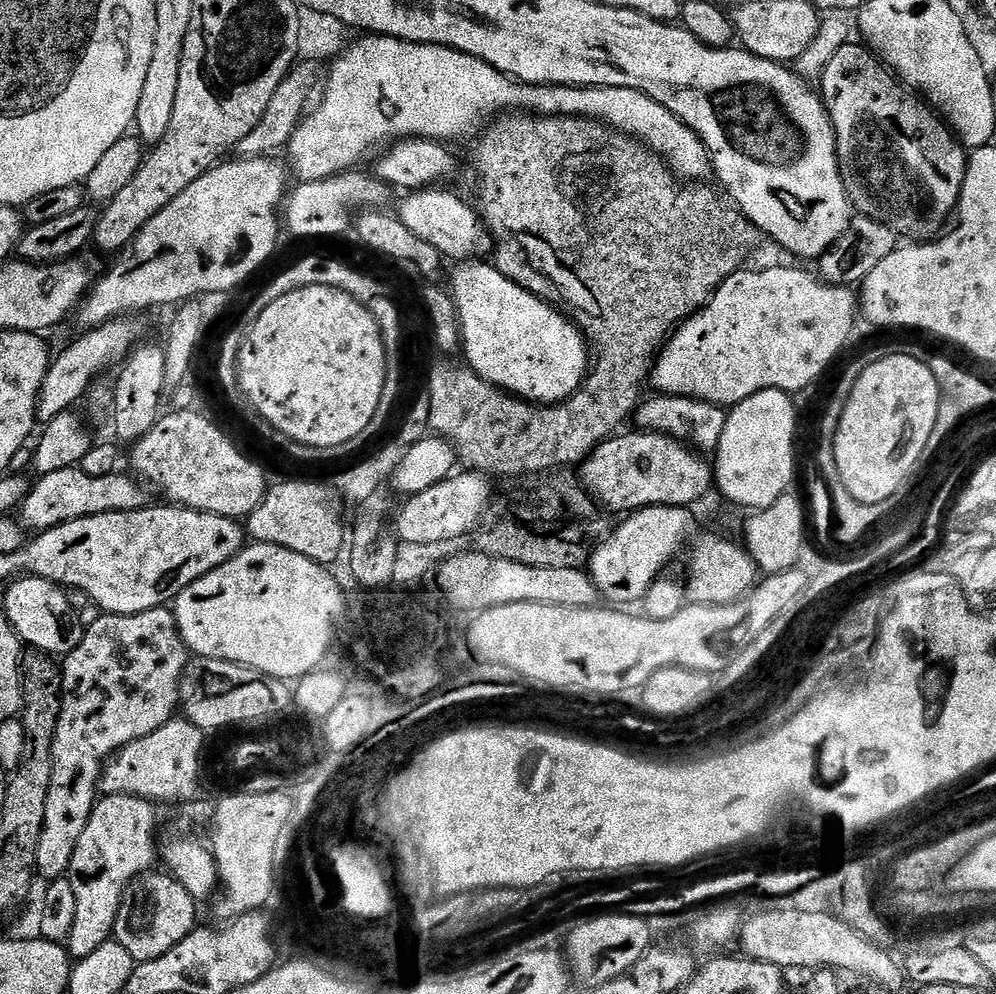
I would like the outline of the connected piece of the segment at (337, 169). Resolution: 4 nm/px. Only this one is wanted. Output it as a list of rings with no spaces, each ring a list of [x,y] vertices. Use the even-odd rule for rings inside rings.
[[[368,34],[359,38],[360,40],[354,43],[351,41],[333,59],[322,102],[305,115],[289,140],[287,152],[289,151],[288,156],[292,159],[290,168],[297,181],[328,179],[355,169],[363,165],[360,163],[371,154],[372,148],[386,143],[387,140],[397,142],[405,137],[424,137],[437,142],[471,141],[485,127],[486,122],[491,121],[501,110],[527,110],[532,114],[546,116],[587,118],[640,141],[652,149],[677,177],[685,181],[700,182],[705,179],[704,175],[709,175],[708,149],[696,132],[687,128],[673,112],[666,110],[666,106],[654,102],[644,92],[633,88],[521,84],[511,76],[494,70],[494,66],[441,44],[415,44],[409,40],[397,40],[395,36],[379,34]]]

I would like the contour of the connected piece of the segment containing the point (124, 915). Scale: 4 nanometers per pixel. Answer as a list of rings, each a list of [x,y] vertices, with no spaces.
[[[149,870],[128,882],[116,915],[114,939],[116,943],[126,946],[130,958],[137,964],[162,958],[166,950],[174,950],[174,946],[178,946],[178,942],[182,942],[182,938],[189,936],[198,926],[198,901],[167,871],[156,871]]]

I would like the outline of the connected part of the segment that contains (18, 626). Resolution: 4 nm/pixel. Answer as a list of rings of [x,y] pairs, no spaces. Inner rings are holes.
[[[25,575],[7,585],[2,596],[8,620],[28,648],[46,652],[53,658],[70,655],[84,637],[85,621],[80,621],[81,613],[70,606],[67,591],[52,580],[40,576]],[[9,587],[9,588],[8,588]]]

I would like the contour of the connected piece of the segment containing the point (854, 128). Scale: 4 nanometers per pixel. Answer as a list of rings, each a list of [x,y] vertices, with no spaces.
[[[855,42],[844,44],[834,54],[834,58],[830,58],[830,62],[826,65],[822,75],[819,77],[818,91],[828,111],[828,117],[832,120],[832,128],[836,131],[836,150],[840,157],[840,177],[844,180],[844,189],[848,192],[848,198],[852,201],[853,209],[855,209],[861,217],[887,224],[897,234],[912,236],[908,238],[916,242],[927,242],[933,238],[939,237],[945,225],[953,219],[956,211],[956,204],[960,201],[960,191],[962,190],[962,182],[966,178],[966,166],[968,165],[966,149],[964,145],[956,139],[952,129],[948,127],[947,123],[945,123],[919,95],[909,91],[909,89],[881,63],[876,53],[873,52],[871,48],[860,42],[857,42],[857,44],[855,44]]]

